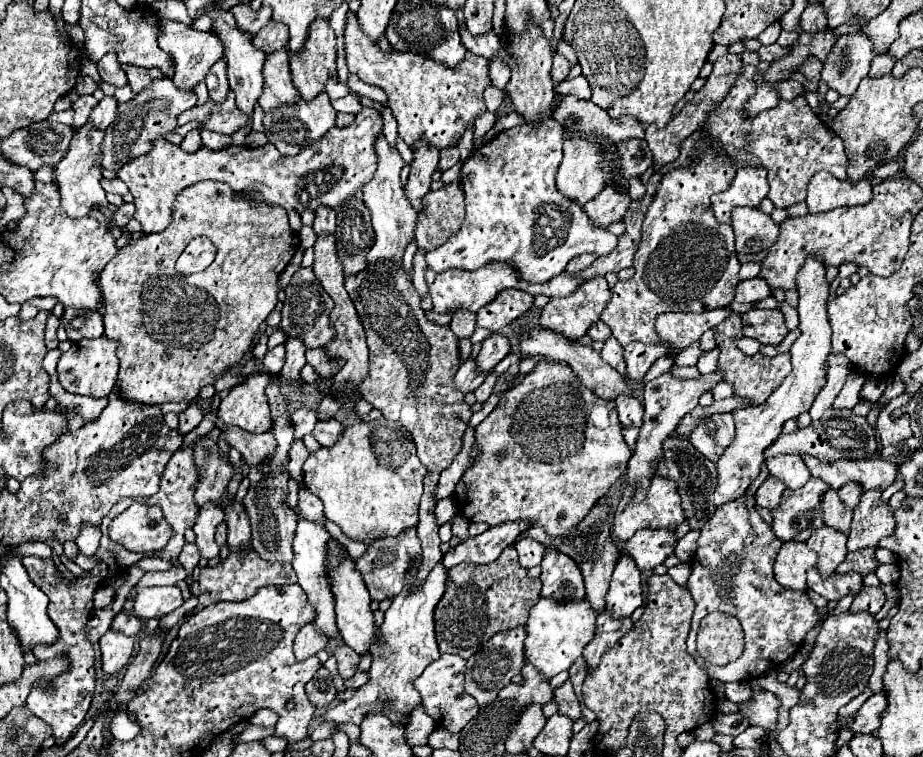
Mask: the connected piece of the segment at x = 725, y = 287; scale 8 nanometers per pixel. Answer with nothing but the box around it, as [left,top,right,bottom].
[600,132,742,346]

